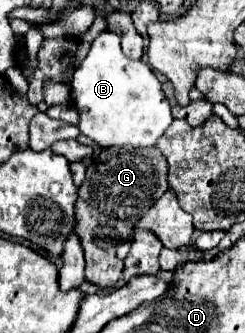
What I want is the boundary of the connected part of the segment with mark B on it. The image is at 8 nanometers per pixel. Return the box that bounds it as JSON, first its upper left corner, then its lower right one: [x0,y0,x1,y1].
[71,30,173,148]

